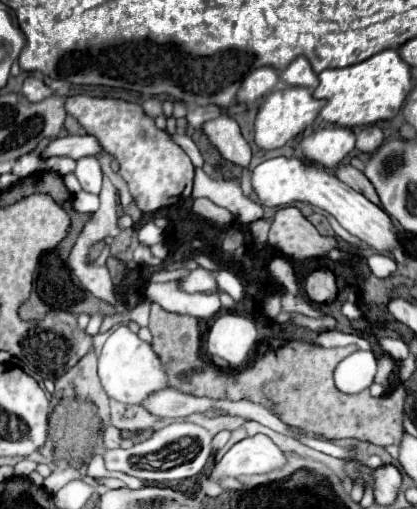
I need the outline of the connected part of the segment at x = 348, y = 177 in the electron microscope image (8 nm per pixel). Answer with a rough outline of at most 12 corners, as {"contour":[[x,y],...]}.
{"contour":[[341,164],[335,176],[379,204],[369,178],[351,164]]}

